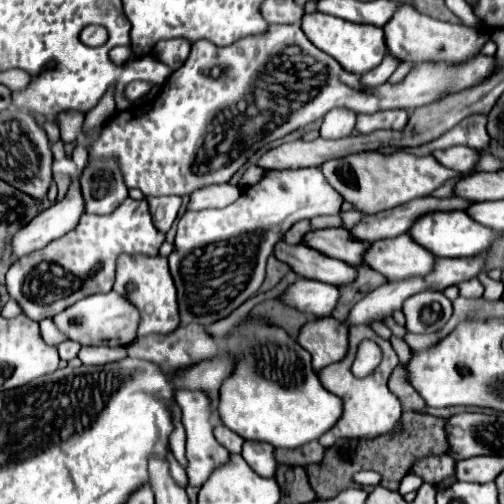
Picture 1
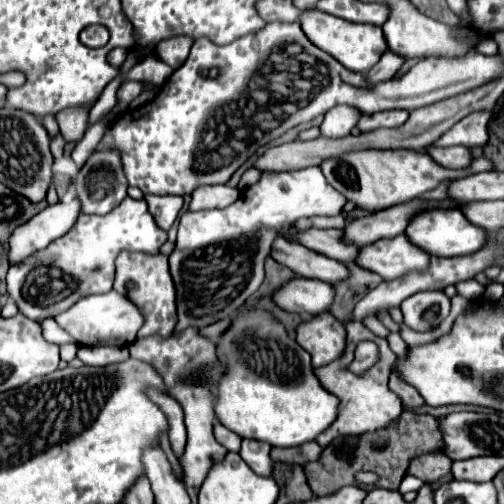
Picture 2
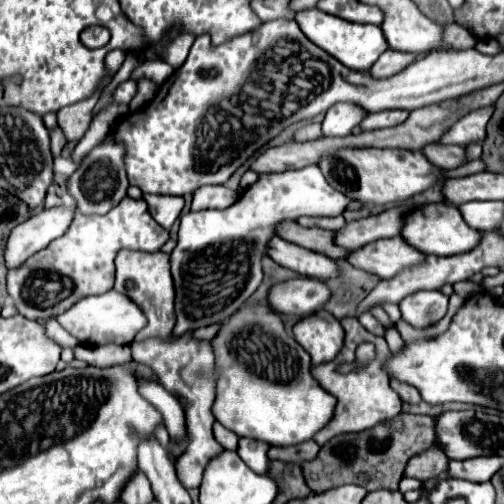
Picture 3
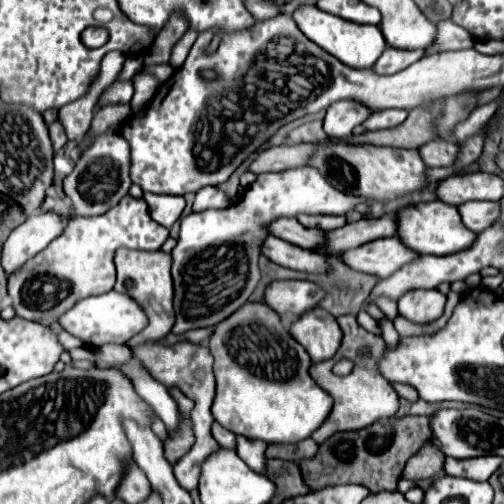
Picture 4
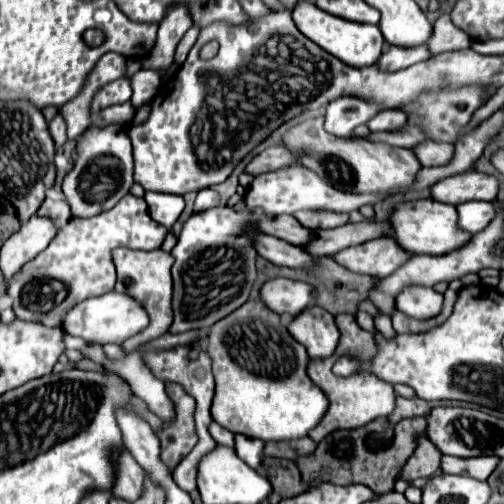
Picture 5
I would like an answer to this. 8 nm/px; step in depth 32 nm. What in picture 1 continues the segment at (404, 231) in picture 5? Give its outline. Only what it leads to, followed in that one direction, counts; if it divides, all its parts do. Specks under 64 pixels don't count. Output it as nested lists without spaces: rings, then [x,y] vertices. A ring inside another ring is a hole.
[[[454,210],[454,212],[432,212],[426,214],[416,222],[416,226],[410,228],[410,236],[424,248],[432,250],[438,258],[472,258],[482,252],[488,252],[500,234],[494,234],[492,228],[486,228],[484,224],[472,220],[466,212]]]

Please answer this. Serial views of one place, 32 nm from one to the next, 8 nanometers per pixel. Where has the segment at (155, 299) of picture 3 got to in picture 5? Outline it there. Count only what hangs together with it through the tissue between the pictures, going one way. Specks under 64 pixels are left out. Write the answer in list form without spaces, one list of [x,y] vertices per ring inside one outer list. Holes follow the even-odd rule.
[[[116,248],[112,252],[112,260],[114,260],[116,272],[118,272],[118,282],[116,282],[114,290],[126,292],[134,300],[138,300],[144,306],[144,310],[148,312],[148,316],[150,316],[148,328],[144,328],[140,334],[128,338],[122,344],[122,348],[126,348],[126,352],[134,352],[138,346],[166,334],[168,328],[172,326],[172,276],[170,276],[170,266],[172,266],[174,258],[164,250],[144,252],[144,250]]]

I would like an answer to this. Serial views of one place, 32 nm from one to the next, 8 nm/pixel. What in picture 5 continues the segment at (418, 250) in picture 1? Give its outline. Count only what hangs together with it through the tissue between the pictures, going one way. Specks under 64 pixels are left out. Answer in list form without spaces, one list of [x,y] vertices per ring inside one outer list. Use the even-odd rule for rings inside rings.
[[[376,238],[376,240],[368,240],[356,248],[346,248],[342,252],[338,252],[336,262],[340,262],[342,266],[350,268],[352,272],[360,272],[360,274],[370,274],[376,278],[386,278],[390,276],[396,268],[400,268],[400,264],[408,262],[412,258],[410,252],[406,252],[396,238]]]

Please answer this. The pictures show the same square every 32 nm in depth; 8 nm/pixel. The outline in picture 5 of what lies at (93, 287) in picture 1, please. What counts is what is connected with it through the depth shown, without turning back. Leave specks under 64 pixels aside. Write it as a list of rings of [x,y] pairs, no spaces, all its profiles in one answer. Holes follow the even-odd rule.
[[[132,194],[124,196],[112,210],[102,212],[98,216],[70,218],[70,222],[50,242],[50,246],[44,252],[40,252],[34,260],[24,264],[24,268],[20,268],[20,272],[16,272],[16,276],[12,276],[12,280],[8,282],[8,294],[14,300],[16,318],[28,320],[28,322],[40,322],[44,326],[58,326],[62,316],[74,304],[114,290],[114,282],[116,282],[116,270],[112,264],[114,248],[126,246],[126,248],[136,248],[136,250],[156,250],[162,246],[166,234],[168,234],[168,230],[164,226],[156,224],[148,216],[148,206],[146,206],[144,198],[136,198]],[[42,276],[64,282],[68,286],[68,296],[64,298],[64,302],[54,306],[50,312],[32,312],[22,306],[20,292],[26,282],[30,282],[32,278],[42,278]]]

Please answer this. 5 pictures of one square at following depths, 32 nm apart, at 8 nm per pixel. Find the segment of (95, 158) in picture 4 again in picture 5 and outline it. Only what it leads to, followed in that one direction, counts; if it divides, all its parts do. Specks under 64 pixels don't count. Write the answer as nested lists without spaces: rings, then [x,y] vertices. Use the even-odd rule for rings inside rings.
[[[90,126],[78,140],[76,164],[62,184],[62,192],[68,198],[72,216],[88,218],[110,210],[122,196],[130,192],[132,184],[132,146],[124,126],[106,126],[104,130]]]

